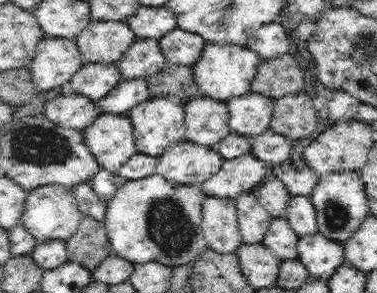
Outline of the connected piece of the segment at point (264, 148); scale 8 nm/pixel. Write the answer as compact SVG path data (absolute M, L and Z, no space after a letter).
M268 129L263 134L251 138L251 154L262 160L265 165L274 166L275 169L291 156L292 146L285 139L282 135Z

